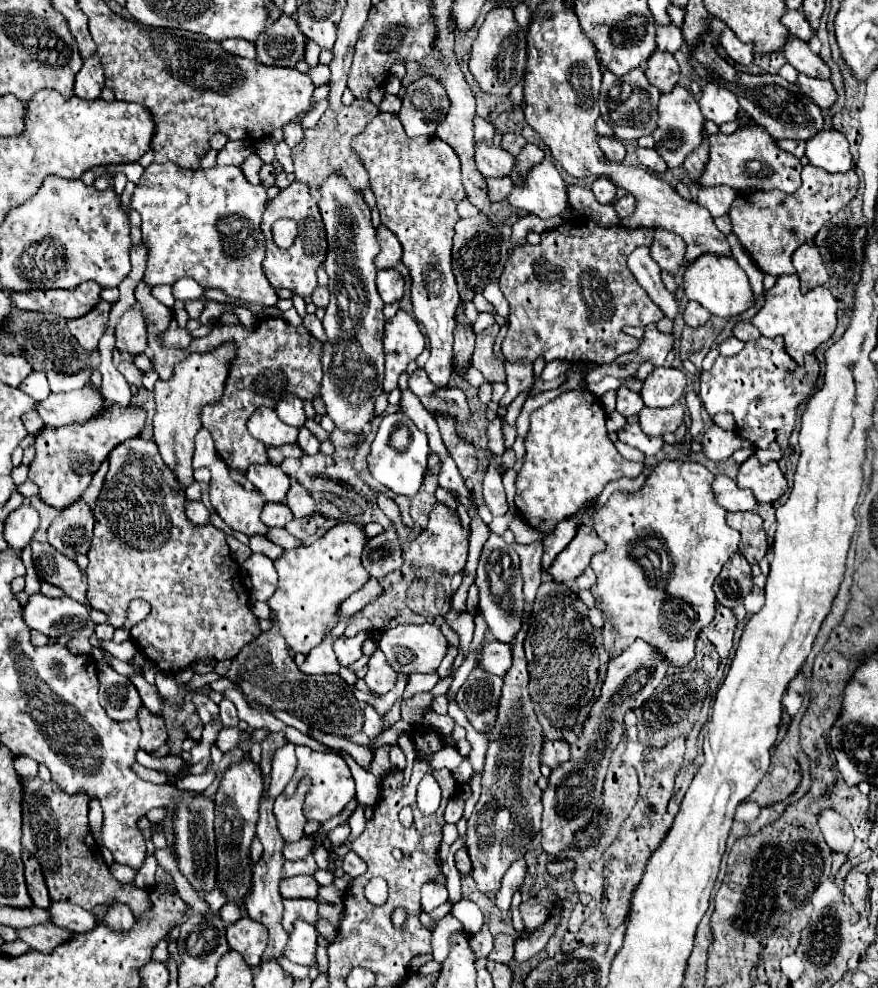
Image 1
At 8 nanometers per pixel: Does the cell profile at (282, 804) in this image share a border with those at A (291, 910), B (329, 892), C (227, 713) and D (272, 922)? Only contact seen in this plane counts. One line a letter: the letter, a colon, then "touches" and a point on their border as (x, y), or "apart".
A: apart
B: apart
C: apart
D: touches (276, 823)

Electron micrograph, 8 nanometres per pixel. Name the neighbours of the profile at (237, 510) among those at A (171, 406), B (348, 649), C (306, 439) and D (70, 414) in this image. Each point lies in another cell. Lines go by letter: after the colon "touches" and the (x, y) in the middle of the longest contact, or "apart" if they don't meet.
A: touches (194, 448)
B: apart
C: apart
D: apart

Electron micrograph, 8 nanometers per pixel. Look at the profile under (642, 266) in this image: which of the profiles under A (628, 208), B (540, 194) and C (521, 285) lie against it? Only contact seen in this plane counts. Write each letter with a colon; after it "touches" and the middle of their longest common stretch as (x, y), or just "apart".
A: apart
B: apart
C: touches (640, 284)

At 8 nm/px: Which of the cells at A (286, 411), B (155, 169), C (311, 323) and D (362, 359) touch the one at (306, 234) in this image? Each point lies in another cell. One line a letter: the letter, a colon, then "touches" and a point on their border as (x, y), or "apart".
A: apart
B: touches (265, 248)
C: apart
D: touches (325, 230)

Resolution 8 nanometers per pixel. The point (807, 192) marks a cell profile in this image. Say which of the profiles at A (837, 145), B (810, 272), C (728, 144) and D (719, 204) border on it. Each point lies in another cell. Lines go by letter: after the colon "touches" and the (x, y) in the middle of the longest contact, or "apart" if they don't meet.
A: touches (828, 171)
B: touches (794, 252)
C: touches (785, 192)
D: touches (732, 203)

